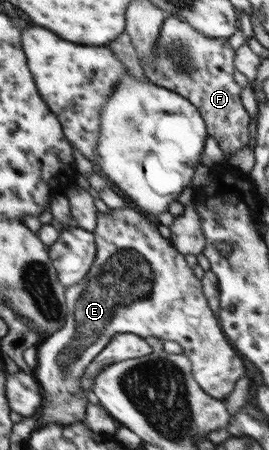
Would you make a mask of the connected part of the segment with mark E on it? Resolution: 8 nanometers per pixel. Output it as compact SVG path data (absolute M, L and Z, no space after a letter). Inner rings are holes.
M135 208L111 210L111 213L98 211L97 226L92 232L96 242L96 257L91 270L83 282L77 284L76 289L67 288L65 291L69 312L65 324L57 332L53 332L53 335L42 339L37 346L37 366L33 368L33 376L40 384L47 402L36 420L35 429L50 422L69 426L84 420L90 403L81 392L81 378L115 334L130 333L143 339L154 337L177 342L191 362L195 382L206 394L217 400L224 400L230 395L236 386L235 382L246 375L241 356L225 338L215 319L215 313L207 305L201 279L194 276L193 269L170 239L159 234L158 224Z

